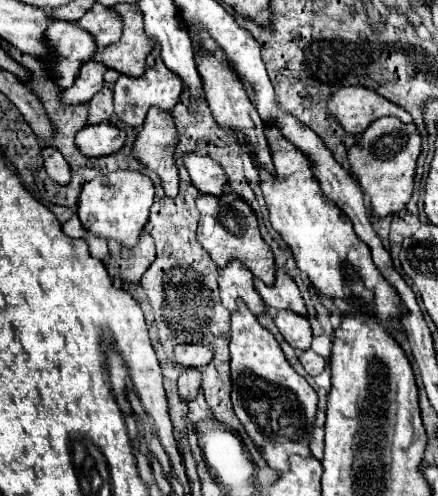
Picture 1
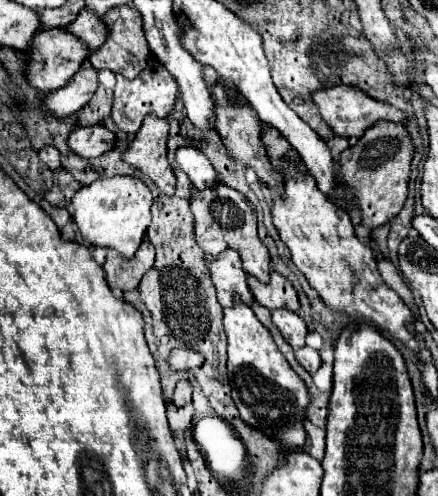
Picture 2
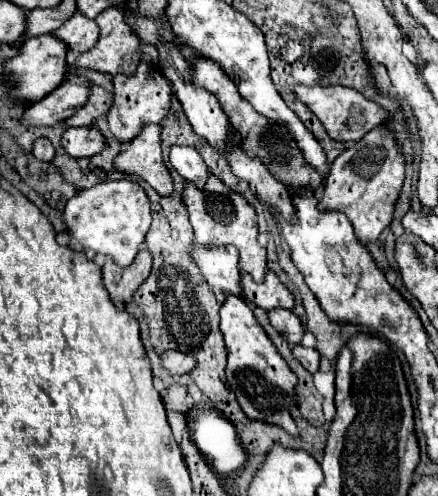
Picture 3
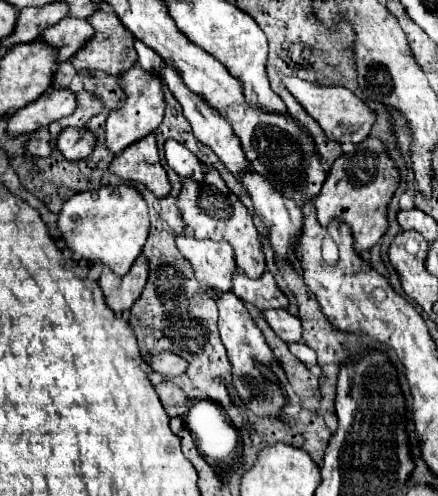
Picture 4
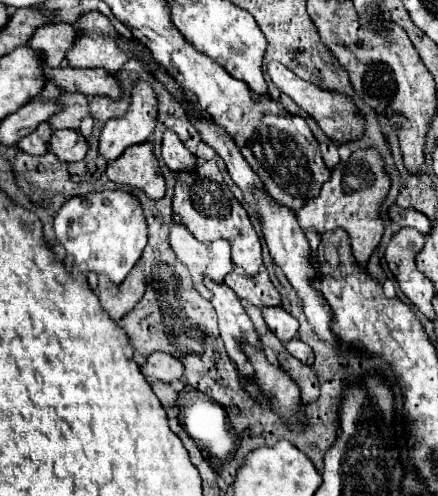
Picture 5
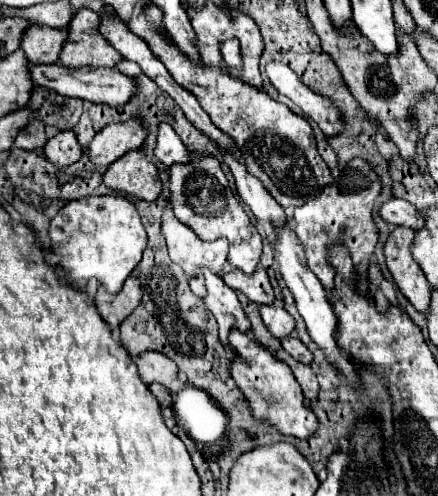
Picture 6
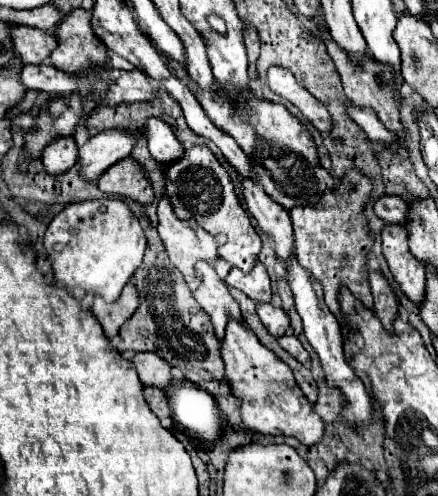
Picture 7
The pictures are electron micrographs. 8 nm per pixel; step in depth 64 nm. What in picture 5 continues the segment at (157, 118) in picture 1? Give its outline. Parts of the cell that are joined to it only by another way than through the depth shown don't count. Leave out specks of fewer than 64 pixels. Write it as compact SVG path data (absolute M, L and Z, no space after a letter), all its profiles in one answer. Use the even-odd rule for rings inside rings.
M152 140L124 150L124 156L118 156L112 164L108 164L106 174L112 182L140 188L154 200L166 194L166 182L154 156Z

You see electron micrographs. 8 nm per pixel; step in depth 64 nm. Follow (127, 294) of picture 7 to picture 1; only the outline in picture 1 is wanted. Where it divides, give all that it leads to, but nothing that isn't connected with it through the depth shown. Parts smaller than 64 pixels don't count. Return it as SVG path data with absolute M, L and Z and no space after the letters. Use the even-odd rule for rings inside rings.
M148 232L140 234L140 240L134 248L124 248L116 244L116 240L110 240L108 248L110 248L108 272L110 276L118 274L118 278L124 282L138 282L156 256L154 240Z

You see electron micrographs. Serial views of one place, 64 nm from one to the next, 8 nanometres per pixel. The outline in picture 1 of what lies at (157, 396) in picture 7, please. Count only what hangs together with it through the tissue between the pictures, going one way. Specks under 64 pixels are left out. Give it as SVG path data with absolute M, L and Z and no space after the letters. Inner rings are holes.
M186 368L182 372L182 376L178 378L178 390L180 390L182 400L190 402L196 398L198 388L200 388L200 380L202 380L202 372L196 368Z

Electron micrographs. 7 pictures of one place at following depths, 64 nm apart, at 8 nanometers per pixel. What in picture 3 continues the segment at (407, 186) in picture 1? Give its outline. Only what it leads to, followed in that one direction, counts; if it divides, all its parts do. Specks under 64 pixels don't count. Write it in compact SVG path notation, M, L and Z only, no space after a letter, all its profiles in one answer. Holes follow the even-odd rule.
M388 126L372 128L360 142L346 148L330 166L328 182L320 196L320 210L344 212L360 240L376 240L392 222L394 206L406 178L406 158L400 152L394 130Z

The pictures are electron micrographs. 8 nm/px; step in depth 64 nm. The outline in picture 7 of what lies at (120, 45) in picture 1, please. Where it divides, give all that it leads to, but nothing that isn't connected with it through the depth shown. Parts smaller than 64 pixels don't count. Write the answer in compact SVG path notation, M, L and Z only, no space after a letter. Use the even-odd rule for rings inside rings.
M74 10L56 26L58 48L52 52L52 64L64 72L78 72L84 64L110 64L108 48L92 32L92 12Z

